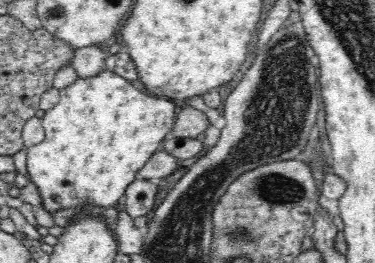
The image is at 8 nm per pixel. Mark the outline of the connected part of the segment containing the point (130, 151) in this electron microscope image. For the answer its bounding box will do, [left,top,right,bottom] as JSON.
[27,69,177,214]

